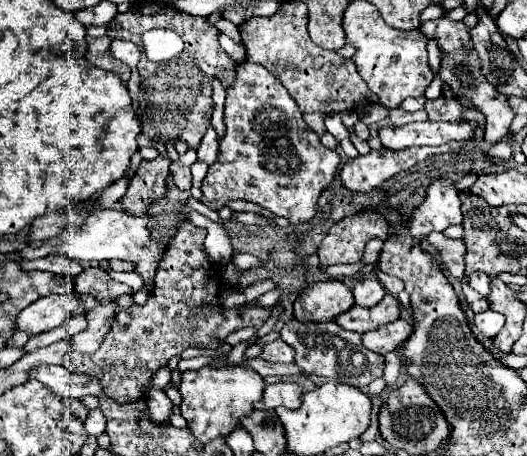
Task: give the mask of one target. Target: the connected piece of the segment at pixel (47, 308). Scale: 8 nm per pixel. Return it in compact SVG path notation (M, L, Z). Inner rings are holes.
M76 292L52 294L24 308L16 318L16 326L18 330L40 334L60 326L70 316L86 316L86 314L88 314L88 308L82 304L80 294Z

